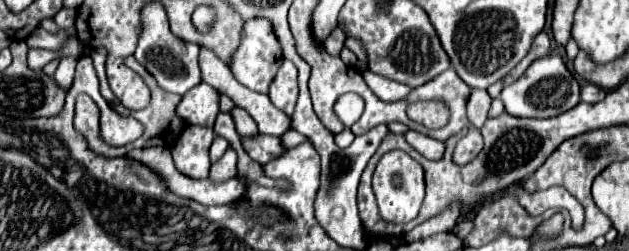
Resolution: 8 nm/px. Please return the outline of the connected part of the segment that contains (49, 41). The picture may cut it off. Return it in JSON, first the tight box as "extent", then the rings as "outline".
{"extent":[28,26,75,49],"outline":[[[38,26],[28,37],[34,38],[34,48],[57,49],[67,37],[67,33],[75,33],[75,29],[67,29],[67,31],[59,31],[57,35],[51,35]]]}

